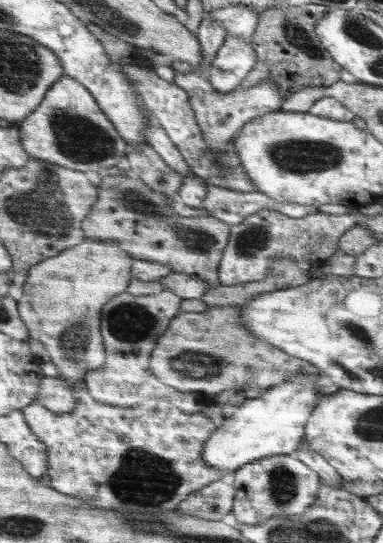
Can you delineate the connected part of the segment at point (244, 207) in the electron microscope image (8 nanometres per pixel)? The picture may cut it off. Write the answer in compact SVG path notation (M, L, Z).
M207 183L207 193L203 206L208 215L228 223L230 226L242 223L248 216L263 209L269 209L293 218L303 218L319 213L314 204L284 204L279 200L258 192L233 191Z

